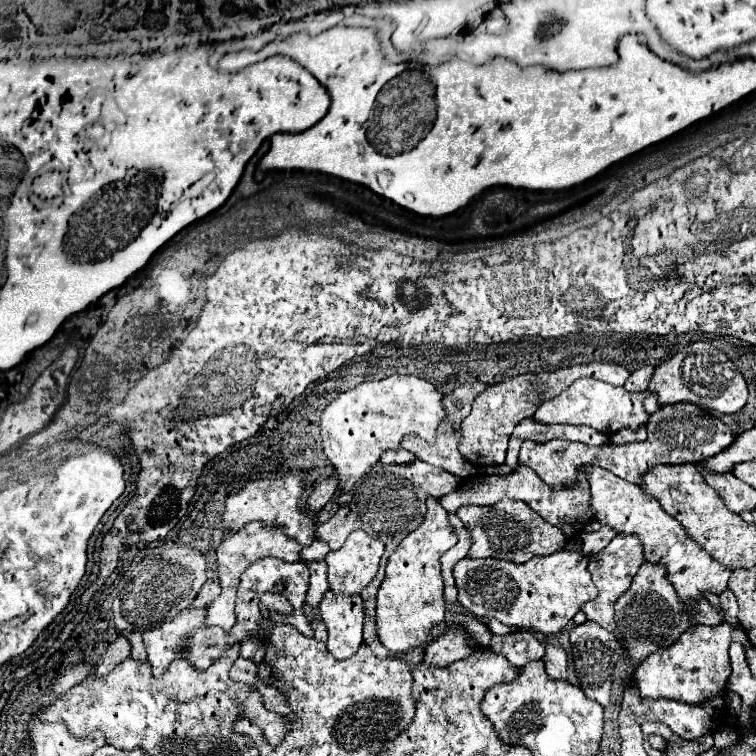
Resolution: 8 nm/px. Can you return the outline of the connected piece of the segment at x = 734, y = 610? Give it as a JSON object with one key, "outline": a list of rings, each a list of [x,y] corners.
{"outline":[[[724,590],[724,592],[720,594],[720,606],[722,606],[724,612],[728,614],[728,616],[726,616],[726,622],[738,626],[738,618],[736,618],[736,614],[738,614],[738,604],[736,604],[736,596],[734,596],[730,590]]]}

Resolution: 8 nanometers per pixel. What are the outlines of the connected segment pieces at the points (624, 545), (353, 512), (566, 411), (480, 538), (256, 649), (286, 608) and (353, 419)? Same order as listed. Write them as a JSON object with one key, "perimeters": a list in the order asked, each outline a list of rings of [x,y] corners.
{"perimeters":[[[[618,534],[604,550],[600,550],[598,554],[590,556],[590,564],[588,570],[592,574],[592,580],[598,588],[598,598],[584,604],[582,610],[586,612],[588,620],[598,622],[602,628],[614,632],[616,622],[614,622],[614,602],[618,600],[620,594],[624,594],[630,588],[630,582],[636,574],[636,570],[640,568],[640,564],[644,562],[644,554],[642,554],[642,542],[638,540],[638,536],[634,534]]],[[[416,460],[408,466],[382,466],[380,470],[376,470],[370,478],[362,480],[360,484],[356,484],[354,488],[354,496],[350,500],[348,506],[342,506],[332,518],[328,518],[326,522],[322,522],[316,530],[316,536],[324,542],[328,542],[330,548],[334,546],[340,546],[340,538],[346,538],[352,530],[356,528],[362,528],[366,532],[366,526],[372,532],[376,538],[380,538],[384,544],[386,544],[386,552],[382,556],[382,566],[380,566],[380,572],[376,574],[376,578],[368,584],[368,588],[362,590],[362,598],[364,598],[364,608],[366,612],[376,612],[376,594],[378,594],[378,588],[382,584],[382,578],[384,578],[384,568],[386,568],[386,562],[388,558],[394,554],[394,550],[398,548],[398,544],[404,540],[404,536],[408,532],[412,532],[412,528],[416,528],[422,518],[424,518],[424,512],[426,512],[426,496],[444,496],[452,490],[456,490],[456,476],[452,476],[450,472],[442,470],[442,468],[436,468],[436,466],[430,466],[422,460]]],[[[584,378],[584,380],[576,380],[572,386],[568,386],[554,400],[544,402],[536,410],[534,420],[542,422],[542,424],[572,424],[572,426],[584,424],[584,426],[592,426],[598,432],[604,432],[610,436],[610,434],[618,432],[620,428],[638,430],[640,426],[644,426],[648,422],[650,414],[644,410],[642,402],[644,402],[644,392],[632,394],[624,388],[616,388],[616,386],[610,386],[600,380]]],[[[500,500],[494,506],[462,506],[462,508],[458,508],[456,516],[464,522],[468,532],[472,534],[474,544],[468,552],[470,558],[504,558],[514,564],[524,564],[534,556],[550,556],[558,550],[564,550],[568,544],[568,538],[564,536],[564,532],[560,532],[560,528],[548,524],[528,504],[518,502],[518,500]]],[[[245,639],[241,643],[240,657],[245,659],[253,659],[257,663],[261,663],[265,656],[265,646],[257,639]]],[[[262,594],[260,602],[266,604],[270,610],[276,610],[278,614],[284,614],[284,616],[294,612],[292,604],[288,604],[288,600],[284,596],[278,596],[278,594]]],[[[394,374],[378,382],[362,382],[356,388],[338,394],[322,412],[320,430],[324,454],[334,464],[340,478],[340,490],[352,488],[370,473],[386,450],[400,450],[404,436],[420,436],[434,442],[436,428],[444,420],[442,394],[428,380],[418,376]]]]}

